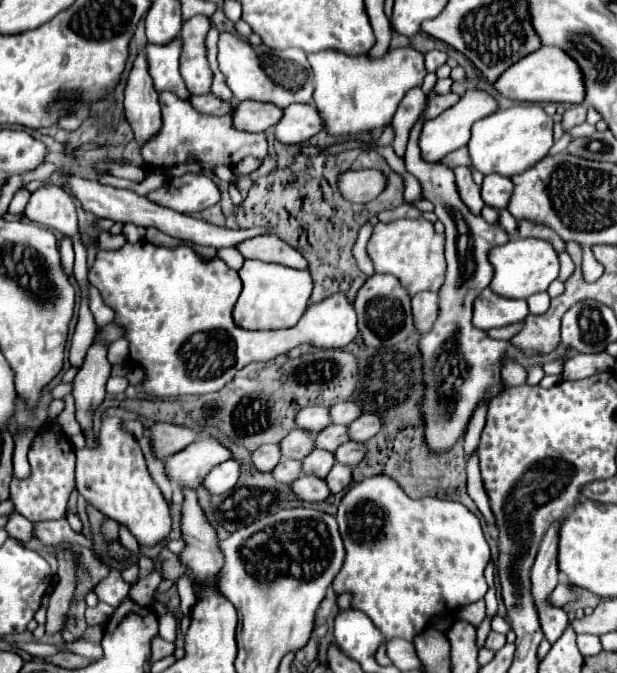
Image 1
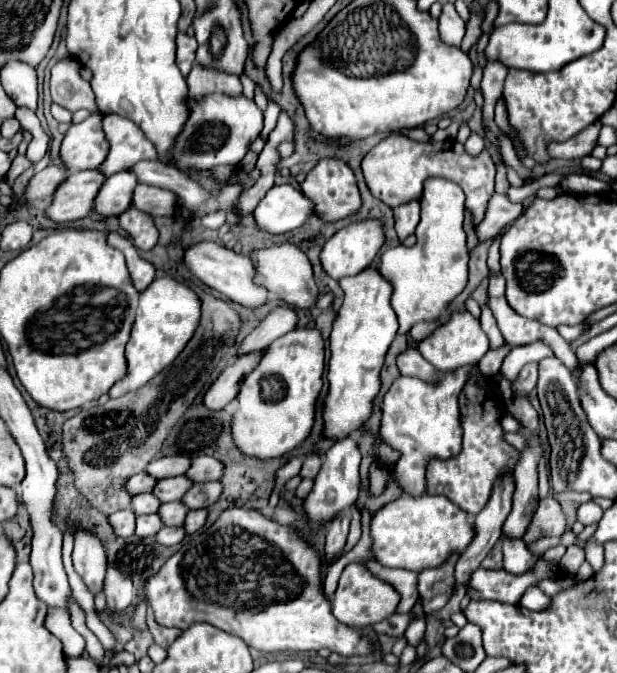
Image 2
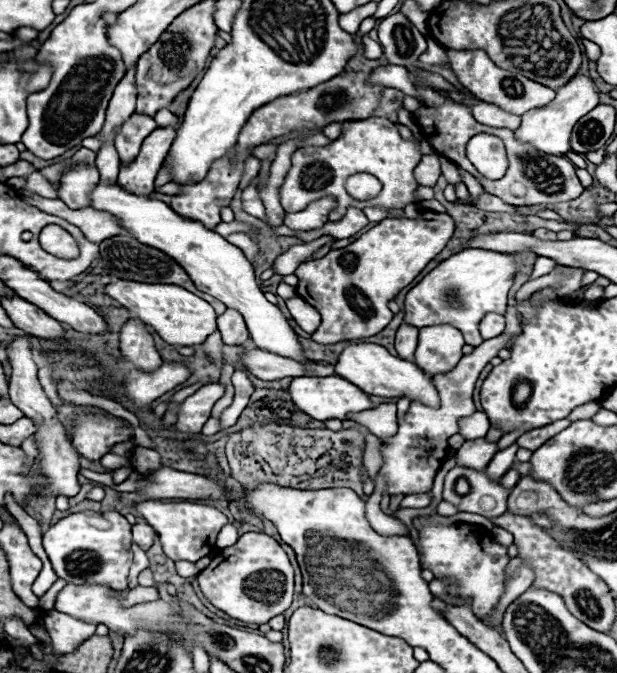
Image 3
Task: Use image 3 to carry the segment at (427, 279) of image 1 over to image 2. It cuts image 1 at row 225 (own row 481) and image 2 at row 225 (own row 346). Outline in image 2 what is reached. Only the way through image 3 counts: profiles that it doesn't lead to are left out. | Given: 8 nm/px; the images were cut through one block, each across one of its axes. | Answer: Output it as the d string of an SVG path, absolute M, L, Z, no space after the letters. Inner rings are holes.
M494 194L486 204L486 214L480 224L476 224L474 232L478 242L486 242L494 238L502 228L510 226L520 216L522 204L512 204L506 194Z

